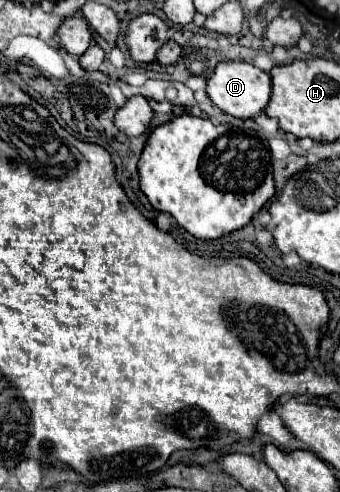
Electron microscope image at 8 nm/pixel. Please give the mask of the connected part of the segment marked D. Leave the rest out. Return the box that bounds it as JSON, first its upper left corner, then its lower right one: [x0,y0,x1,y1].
[206,61,270,119]

